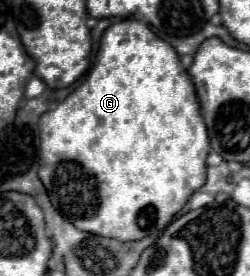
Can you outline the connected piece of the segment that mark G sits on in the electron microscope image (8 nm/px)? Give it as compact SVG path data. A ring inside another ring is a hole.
M135 18L122 19L116 24L112 24L110 28L106 28L106 32L102 34L102 40L100 40L96 62L88 70L82 84L64 102L60 102L54 110L44 112L40 116L40 180L42 180L44 188L48 190L48 194L52 196L52 204L78 230L106 236L106 238L116 238L122 242L140 240L140 238L148 236L150 232L162 232L172 222L172 218L182 210L182 206L192 196L192 192L204 184L208 150L210 150L208 132L206 132L204 118L200 114L200 106L196 100L196 90L194 90L194 84L190 80L190 74L180 64L176 50L168 42L158 38L144 22Z

